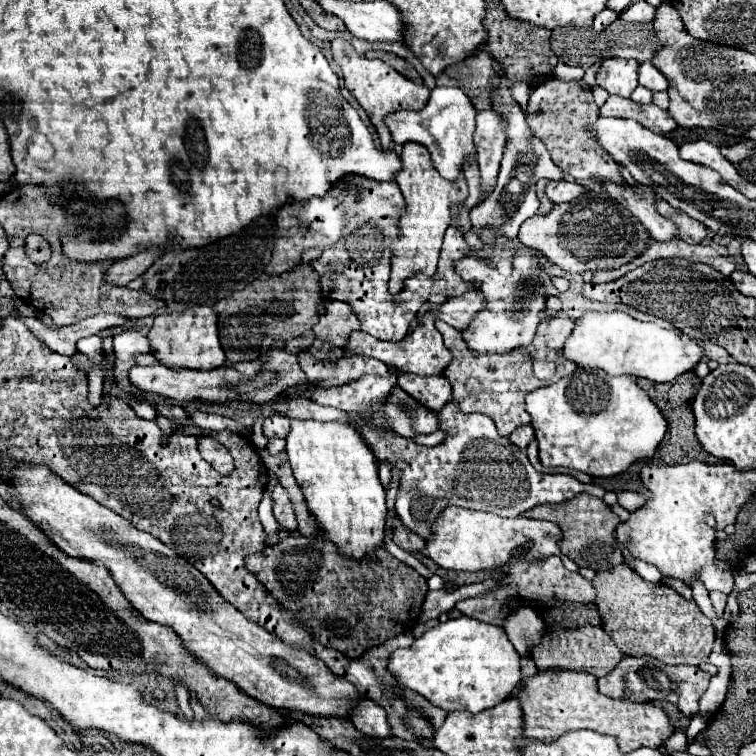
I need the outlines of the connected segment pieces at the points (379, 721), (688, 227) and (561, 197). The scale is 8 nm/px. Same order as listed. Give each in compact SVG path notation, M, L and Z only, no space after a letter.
M370 699L356 701L350 709L350 719L358 731L362 731L370 737L388 737L390 735L390 725L386 721L384 709Z
M658 201L656 209L658 209L658 213L662 217L670 219L678 227L678 239L682 239L682 241L686 241L690 245L696 245L696 243L700 243L706 237L708 229L702 223L696 223L686 213L682 213L680 209L670 207L666 201Z
M550 181L550 183L544 187L544 193L546 193L546 197L548 197L552 203L566 203L566 201L576 199L578 195L586 193L586 189L580 187L578 183Z

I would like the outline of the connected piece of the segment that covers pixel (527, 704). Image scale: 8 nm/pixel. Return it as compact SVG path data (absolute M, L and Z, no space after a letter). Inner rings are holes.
M538 671L536 675L522 681L518 691L518 701L522 703L528 739L552 743L554 739L578 731L590 729L600 735L612 735L618 739L618 747L624 753L630 753L638 747L660 747L670 735L672 725L668 715L654 703L632 703L610 699L602 695L596 687L596 679L590 673L574 671Z

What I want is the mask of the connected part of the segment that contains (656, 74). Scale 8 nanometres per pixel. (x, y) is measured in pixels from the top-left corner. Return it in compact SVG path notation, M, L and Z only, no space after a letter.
M646 61L646 63L640 65L640 69L638 69L638 83L640 83L642 87L654 91L654 93L668 89L666 77L664 77L650 61Z

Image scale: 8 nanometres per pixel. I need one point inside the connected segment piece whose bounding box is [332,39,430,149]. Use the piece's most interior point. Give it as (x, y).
(379, 89)

